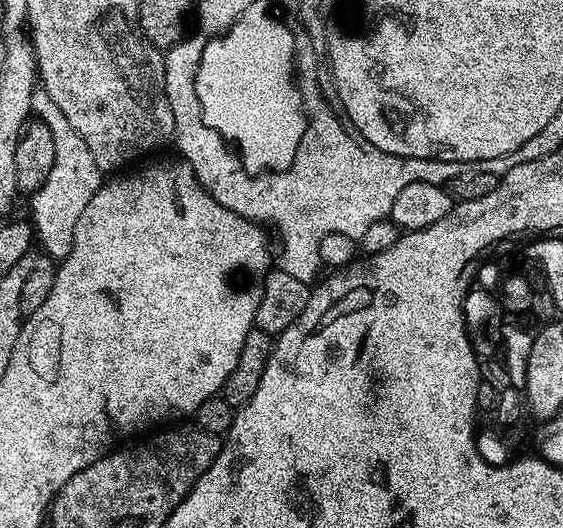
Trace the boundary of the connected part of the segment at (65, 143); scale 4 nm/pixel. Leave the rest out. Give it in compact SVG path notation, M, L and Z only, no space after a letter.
M42 87L36 88L33 96L30 97L30 109L34 118L49 127L54 147L53 166L49 171L49 176L45 179L45 184L33 194L30 200L33 211L32 224L41 225L41 221L49 221L57 225L69 225L59 231L74 233L82 210L89 205L93 194L103 184L103 172L93 160L93 155L89 147L85 145L85 141L81 140L80 134L66 120L65 113L61 112L61 109L49 97L49 93Z

